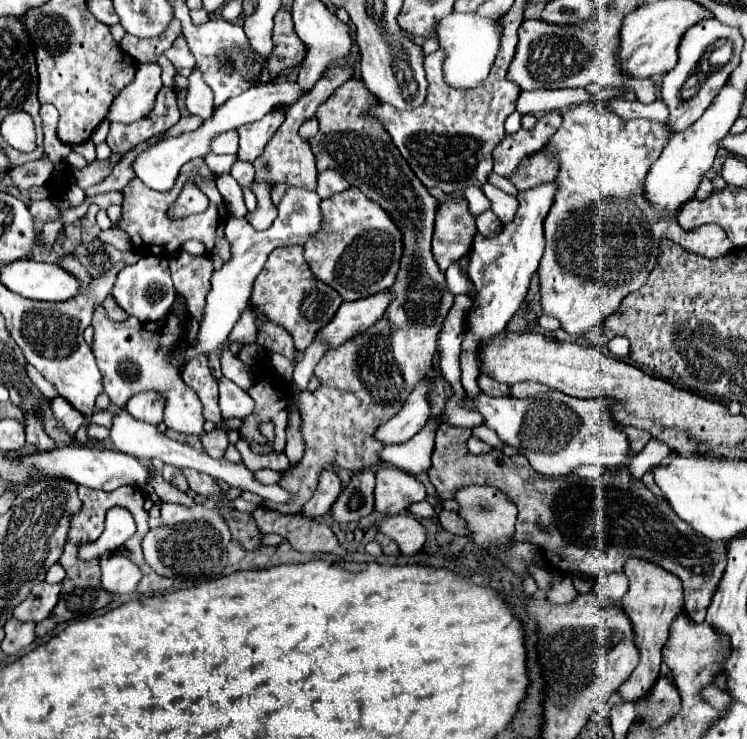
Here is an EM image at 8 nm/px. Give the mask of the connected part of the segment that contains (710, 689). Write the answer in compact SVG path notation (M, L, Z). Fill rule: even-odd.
M707 686L707 692L703 692L703 698L705 698L711 706L715 706L721 716L727 714L727 710L731 708L731 702L729 702L731 698L729 698L729 694L727 694L725 690L717 688L717 686Z

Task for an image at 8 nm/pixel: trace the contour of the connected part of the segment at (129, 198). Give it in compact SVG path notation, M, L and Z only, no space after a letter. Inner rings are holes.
M195 160L191 164L191 178L193 178L195 172L199 172L205 178L203 192L209 196L209 208L205 212L201 212L201 214L193 214L193 216L187 216L187 218L181 218L181 220L169 218L167 216L167 210L175 202L175 198L179 196L183 184L175 184L175 194L159 194L159 192L153 192L139 178L133 178L123 188L125 202L123 202L123 220L121 220L121 226L119 228L125 230L131 236L131 242L135 244L133 246L135 252L139 252L139 254L167 252L171 242L175 242L175 252L177 252L187 240L195 238L195 240L201 240L205 244L209 256L219 256L223 262L229 262L229 258L231 258L231 246L229 246L229 242L225 240L225 236L223 236L223 246L217 240L217 228L219 228L219 222L221 222L219 204L223 204L223 198L221 198L221 194L217 190L215 174L209 170L209 166L205 164L205 160Z

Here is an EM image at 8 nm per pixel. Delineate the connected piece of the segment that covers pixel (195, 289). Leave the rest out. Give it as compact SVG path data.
M181 252L179 260L169 260L171 278L178 294L184 296L187 308L192 315L191 324L187 324L187 334L191 334L191 326L201 322L207 294L211 288L213 276L213 260L209 256L191 256L189 252Z

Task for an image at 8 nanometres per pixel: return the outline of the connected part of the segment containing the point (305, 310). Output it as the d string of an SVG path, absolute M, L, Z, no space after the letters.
M285 246L269 254L261 274L255 280L255 290L251 296L255 308L259 308L269 320L283 326L295 342L297 350L305 350L313 334L331 322L337 308L343 304L343 298L325 282L319 282L303 256L303 246Z

